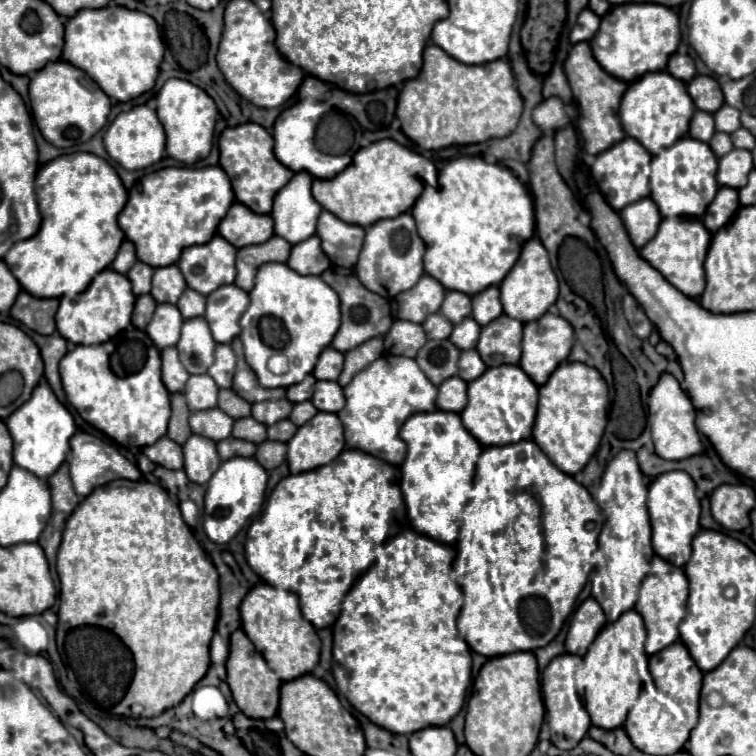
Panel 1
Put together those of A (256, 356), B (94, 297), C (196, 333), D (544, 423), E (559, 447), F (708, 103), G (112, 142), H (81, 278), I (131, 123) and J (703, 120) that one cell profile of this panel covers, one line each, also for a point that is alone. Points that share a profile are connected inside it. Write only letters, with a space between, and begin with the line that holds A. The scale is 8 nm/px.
A
B
C
D E
F
G I
H
J

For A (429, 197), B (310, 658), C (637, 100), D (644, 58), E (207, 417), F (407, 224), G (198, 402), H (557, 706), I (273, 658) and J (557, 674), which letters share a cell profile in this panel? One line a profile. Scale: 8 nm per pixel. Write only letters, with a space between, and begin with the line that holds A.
A
B I
C
D
E
F
G
H J

